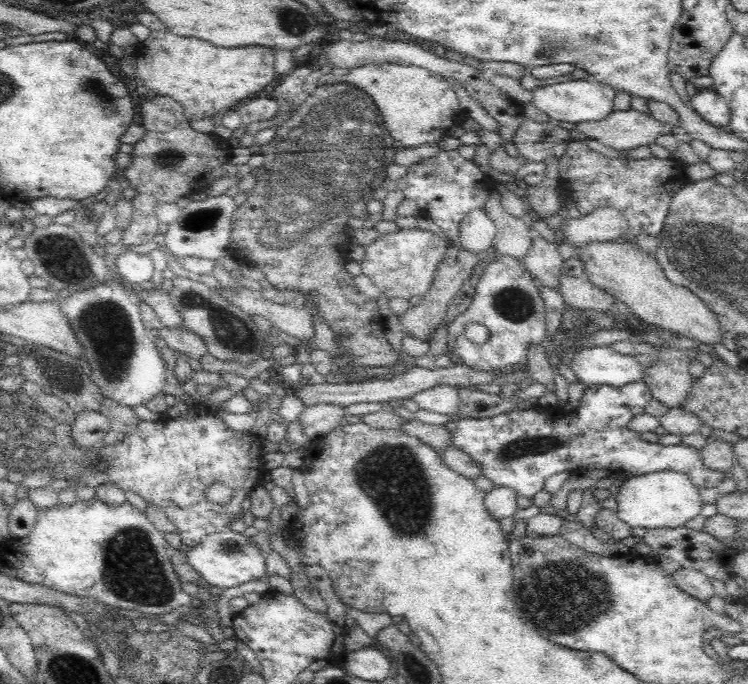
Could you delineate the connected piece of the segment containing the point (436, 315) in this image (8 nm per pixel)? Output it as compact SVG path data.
M449 246L445 252L442 262L438 264L436 276L432 286L428 289L428 292L423 294L423 299L418 306L410 307L405 313L400 316L402 325L406 329L406 335L415 336L416 338L426 339L428 334L435 332L438 325L444 322L446 319L446 311L448 310L448 304L454 295L464 284L464 280L470 278L472 274L472 268L478 264L482 254L476 254L471 250L466 250L464 247L452 247Z

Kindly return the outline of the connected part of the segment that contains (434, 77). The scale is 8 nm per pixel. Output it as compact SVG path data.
M368 64L352 68L336 82L354 85L372 97L397 148L414 148L422 142L438 143L438 140L449 135L463 110L450 82L442 75L420 66Z

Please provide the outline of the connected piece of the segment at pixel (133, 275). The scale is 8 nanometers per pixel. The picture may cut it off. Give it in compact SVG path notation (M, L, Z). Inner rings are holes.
M122 250L115 257L117 272L131 284L140 284L150 281L154 270L154 265L148 253L142 251Z

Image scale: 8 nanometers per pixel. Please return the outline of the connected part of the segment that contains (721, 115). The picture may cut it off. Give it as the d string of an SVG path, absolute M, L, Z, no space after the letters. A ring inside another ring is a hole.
M712 88L698 89L695 96L690 98L691 108L709 124L718 127L728 127L731 113L726 100Z

